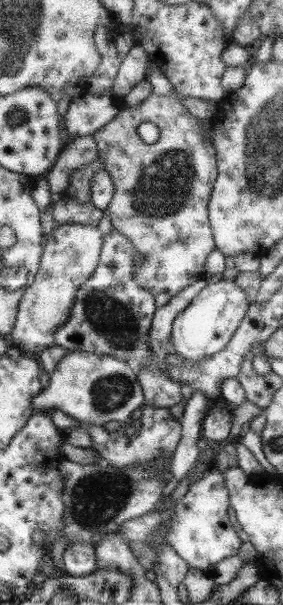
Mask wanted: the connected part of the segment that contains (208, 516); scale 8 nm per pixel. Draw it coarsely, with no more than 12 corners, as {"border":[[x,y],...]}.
{"border":[[215,467],[171,509],[119,528],[149,542],[167,543],[189,568],[210,574],[243,541],[229,523],[229,496]]}

